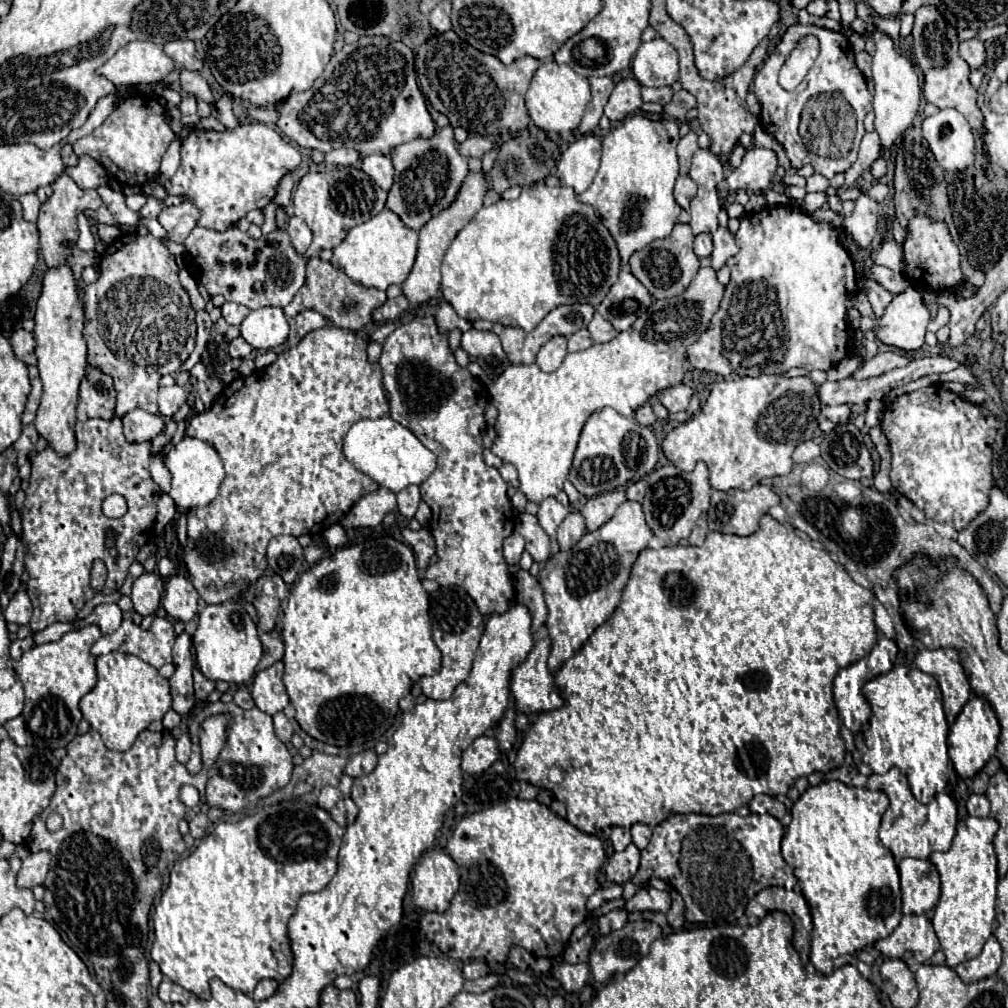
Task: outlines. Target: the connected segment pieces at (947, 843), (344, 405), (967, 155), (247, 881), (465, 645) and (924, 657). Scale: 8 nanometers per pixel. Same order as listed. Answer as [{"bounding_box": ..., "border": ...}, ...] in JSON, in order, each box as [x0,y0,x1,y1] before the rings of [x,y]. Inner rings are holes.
[{"bounding_box":[879,767,959,863],"border":[[[897,767],[889,769],[881,777],[881,791],[887,793],[891,805],[883,815],[881,829],[879,829],[879,841],[893,853],[897,863],[905,857],[927,859],[935,851],[949,851],[959,821],[956,802],[949,794],[939,793],[927,805],[919,803],[909,789],[907,777]]]},{"bounding_box":[183,327,389,603],"border":[[[337,327],[313,329],[297,347],[283,351],[267,369],[255,371],[249,377],[239,375],[225,387],[209,411],[191,417],[187,435],[211,441],[227,473],[219,497],[213,499],[213,503],[193,507],[186,513],[188,541],[183,559],[191,573],[191,583],[205,603],[235,599],[249,583],[255,583],[267,569],[265,549],[269,539],[277,535],[299,537],[315,531],[321,533],[329,527],[329,517],[333,523],[339,523],[365,493],[379,489],[379,485],[357,471],[341,451],[343,437],[355,421],[389,415],[381,367],[367,359],[365,347],[367,341],[353,331]]]},{"bounding_box":[923,109,975,171],"border":[[[941,109],[923,121],[923,137],[945,171],[963,171],[975,163],[975,137],[957,109]]]},{"bounding_box":[151,799,345,999],"border":[[[301,799],[263,807],[257,813],[253,813],[253,815],[241,819],[241,821],[235,821],[235,823],[229,823],[229,821],[219,823],[207,837],[203,837],[199,841],[197,849],[187,859],[181,859],[181,861],[174,863],[171,869],[169,887],[165,889],[165,893],[163,893],[161,901],[157,903],[157,907],[154,907],[153,925],[155,940],[153,947],[151,947],[151,959],[159,963],[163,975],[167,979],[171,979],[173,983],[181,985],[183,989],[195,993],[201,999],[209,999],[209,995],[211,995],[209,981],[213,977],[219,977],[225,985],[229,985],[231,989],[241,991],[245,995],[253,995],[253,989],[255,989],[255,985],[261,979],[285,981],[291,975],[291,969],[293,969],[293,953],[291,953],[291,943],[289,943],[289,935],[287,935],[287,923],[289,923],[291,915],[297,911],[299,897],[305,895],[305,893],[311,893],[311,891],[321,891],[333,879],[333,875],[337,873],[337,851],[339,851],[343,833],[345,833],[343,827],[339,827],[331,819],[331,815],[327,811],[319,809],[317,805],[309,805],[309,803],[301,801]]]},{"bounding_box":[419,587,485,699],"border":[[[439,587],[437,591],[431,593],[429,599],[431,605],[431,623],[433,623],[433,639],[439,651],[443,653],[443,665],[441,671],[433,677],[423,677],[419,681],[421,691],[429,699],[449,699],[459,683],[463,683],[469,677],[471,663],[475,657],[475,651],[479,647],[485,623],[483,615],[479,613],[475,601],[467,595],[465,589],[461,587]]]},{"bounding_box":[915,649,971,725],"border":[[[923,649],[915,657],[915,665],[921,671],[925,671],[937,679],[941,693],[943,693],[945,717],[947,717],[947,723],[951,725],[957,719],[963,705],[971,697],[971,687],[969,687],[965,671],[961,667],[957,651],[953,651],[953,649],[933,649],[933,651]]]}]

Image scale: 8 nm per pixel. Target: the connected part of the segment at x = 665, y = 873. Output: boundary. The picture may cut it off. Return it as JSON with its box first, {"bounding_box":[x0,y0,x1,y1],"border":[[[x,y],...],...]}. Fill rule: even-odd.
{"bounding_box":[631,813,797,925],"border":[[[699,813],[669,815],[653,829],[653,837],[647,849],[641,851],[641,867],[631,881],[637,887],[641,887],[641,869],[647,867],[647,873],[651,877],[665,881],[671,889],[675,889],[683,897],[685,919],[689,923],[719,925],[721,919],[723,925],[739,925],[739,921],[745,915],[749,899],[753,899],[757,891],[771,886],[791,890],[797,882],[793,869],[789,869],[789,865],[781,857],[781,847],[779,847],[781,837],[783,837],[783,825],[773,815],[757,815],[757,813],[751,813],[747,817],[741,817],[737,813],[723,813],[715,817]]]}

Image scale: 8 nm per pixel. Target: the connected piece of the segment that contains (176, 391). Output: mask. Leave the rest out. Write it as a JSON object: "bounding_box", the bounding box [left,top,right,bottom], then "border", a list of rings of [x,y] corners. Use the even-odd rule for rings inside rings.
{"bounding_box":[159,385,187,417],"border":[[[173,385],[173,387],[161,387],[159,389],[159,413],[163,417],[173,417],[177,409],[187,401],[185,387]]]}

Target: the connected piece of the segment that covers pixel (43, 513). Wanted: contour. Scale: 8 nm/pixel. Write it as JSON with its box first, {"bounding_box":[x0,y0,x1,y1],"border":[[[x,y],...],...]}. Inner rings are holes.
{"bounding_box":[18,417,159,631],"border":[[[115,417],[111,421],[105,419],[87,419],[85,423],[77,421],[75,425],[75,435],[77,435],[77,449],[75,453],[67,457],[59,457],[51,447],[45,451],[37,453],[33,461],[28,461],[18,469],[18,477],[24,481],[29,480],[29,489],[25,491],[25,509],[23,509],[23,535],[21,539],[27,545],[25,553],[25,569],[29,571],[29,581],[27,581],[27,595],[33,603],[33,617],[29,621],[31,631],[41,631],[47,625],[53,625],[57,621],[69,623],[75,619],[77,611],[89,601],[91,595],[91,585],[89,585],[89,573],[91,573],[91,563],[101,559],[107,567],[107,581],[105,581],[105,595],[119,591],[129,565],[135,561],[135,555],[139,549],[149,541],[149,531],[155,523],[155,495],[153,491],[159,491],[155,481],[149,475],[149,449],[151,443],[125,443],[123,431],[121,431],[121,421]],[[119,493],[127,501],[127,513],[121,519],[107,519],[101,511],[101,503],[105,497]],[[107,529],[115,529],[119,535],[119,545],[117,545],[117,557],[111,557],[109,551],[105,549],[105,533]]]}

